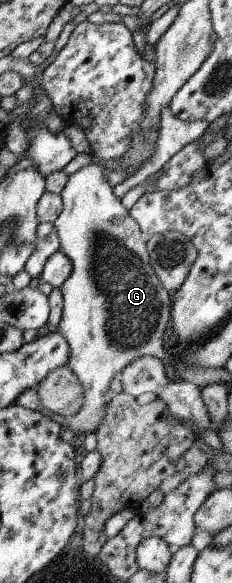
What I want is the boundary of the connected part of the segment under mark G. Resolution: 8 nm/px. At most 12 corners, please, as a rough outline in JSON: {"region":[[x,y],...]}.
{"region":[[95,159],[52,224],[70,262],[57,333],[94,433],[134,360],[158,361],[171,296]]}

